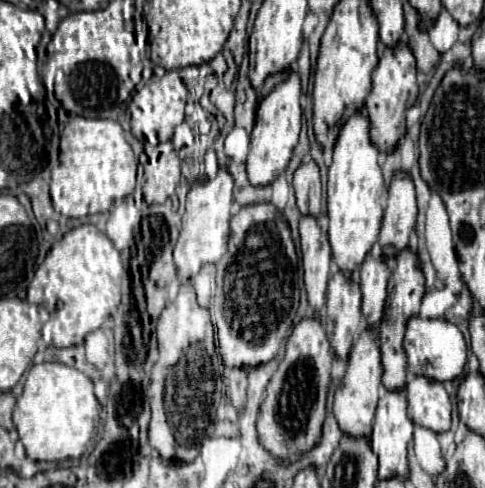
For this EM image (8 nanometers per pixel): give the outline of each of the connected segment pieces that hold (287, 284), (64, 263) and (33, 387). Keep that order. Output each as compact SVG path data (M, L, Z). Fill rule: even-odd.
M271 203L241 207L231 219L229 229L229 249L217 263L217 291L213 307L209 309L215 325L215 347L225 367L257 367L277 357L281 341L293 325L293 317L299 307L297 253L285 217Z
M87 223L63 235L45 257L49 283L57 295L57 309L51 317L53 345L73 347L81 345L85 335L99 329L103 321L117 309L121 301L121 257L111 239L105 237L95 225Z
M39 363L29 369L21 399L17 399L13 409L13 423L29 459L79 459L95 435L99 409L101 405L93 395L93 381L85 373L63 363Z

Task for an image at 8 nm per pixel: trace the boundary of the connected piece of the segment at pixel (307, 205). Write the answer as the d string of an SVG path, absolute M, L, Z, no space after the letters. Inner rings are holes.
M307 159L295 171L293 189L295 189L299 213L319 219L321 217L321 181L319 181L319 169L311 159Z

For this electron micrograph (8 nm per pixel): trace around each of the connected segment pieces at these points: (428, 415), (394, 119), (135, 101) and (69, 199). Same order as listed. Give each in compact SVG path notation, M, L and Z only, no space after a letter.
M415 377L407 383L409 419L415 425L429 427L435 433L451 427L451 401L441 383L431 383L425 377Z
M407 45L387 47L379 59L379 65L373 71L373 89L365 101L365 109L369 113L369 137L373 145L383 153L393 153L397 149L399 139L405 135L405 111L417 101L417 67L415 57Z
M167 71L163 77L149 79L141 89L135 91L129 103L133 135L141 141L149 141L151 145L169 141L173 129L185 119L185 103L187 103L187 87L177 71Z
M73 117L61 135L59 161L61 199L53 201L59 215L85 217L103 213L115 199L127 197L135 189L137 159L131 145L125 141L121 125L113 119Z

